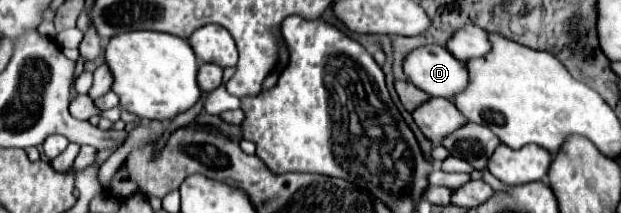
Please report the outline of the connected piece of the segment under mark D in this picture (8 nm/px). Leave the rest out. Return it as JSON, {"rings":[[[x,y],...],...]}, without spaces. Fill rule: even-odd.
{"rings":[[[436,45],[412,51],[404,61],[404,71],[416,87],[442,99],[454,99],[470,83],[466,63],[458,61],[448,49]]]}

